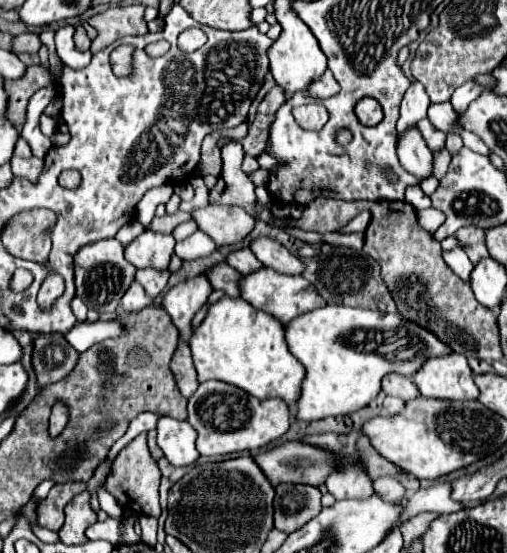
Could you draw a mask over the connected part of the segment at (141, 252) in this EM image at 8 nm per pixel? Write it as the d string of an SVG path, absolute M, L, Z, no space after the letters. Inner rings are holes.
M144 232L132 242L124 256L130 264L136 268L154 268L154 270L166 270L170 264L170 256L174 252L176 240L174 236L156 234L156 232Z

